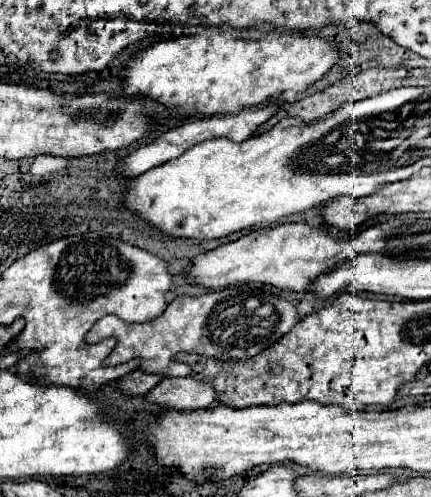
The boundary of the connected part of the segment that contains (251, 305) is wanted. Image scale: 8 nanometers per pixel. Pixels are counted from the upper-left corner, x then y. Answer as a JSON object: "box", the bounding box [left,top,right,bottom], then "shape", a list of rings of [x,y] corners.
{"box":[86,284,300,376],"shape":[[[244,284],[208,292],[196,298],[174,298],[162,316],[144,324],[128,324],[118,316],[104,316],[86,334],[86,342],[96,344],[106,338],[116,338],[116,346],[104,360],[104,366],[116,366],[128,362],[130,358],[138,358],[142,372],[158,376],[188,376],[190,368],[186,364],[174,362],[174,354],[188,352],[214,360],[246,360],[270,348],[298,322],[300,316],[288,300],[274,296],[262,286]]]}

